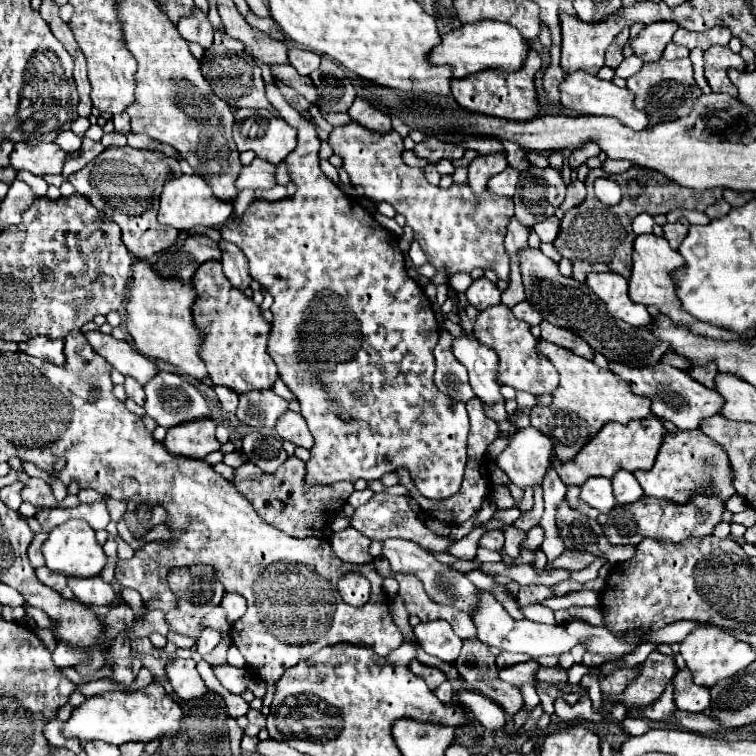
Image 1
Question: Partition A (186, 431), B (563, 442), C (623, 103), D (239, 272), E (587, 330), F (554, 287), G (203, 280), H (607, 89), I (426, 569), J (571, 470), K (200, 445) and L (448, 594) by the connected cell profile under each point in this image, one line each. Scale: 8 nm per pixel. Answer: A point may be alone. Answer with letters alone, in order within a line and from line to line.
A K
B
C H
D
E F
G
I L
J

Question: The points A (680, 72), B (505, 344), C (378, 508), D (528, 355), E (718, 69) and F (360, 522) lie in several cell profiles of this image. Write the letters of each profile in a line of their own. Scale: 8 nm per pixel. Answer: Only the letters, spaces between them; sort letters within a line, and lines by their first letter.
A
B D
C F
E

